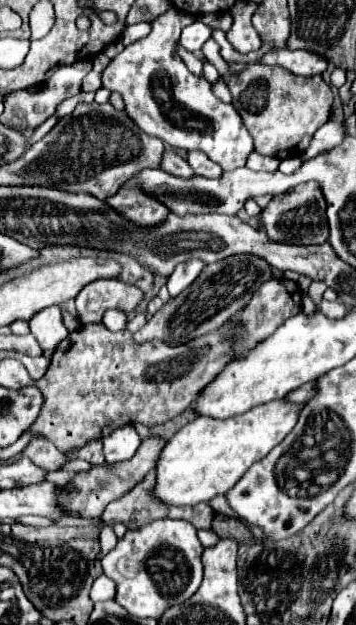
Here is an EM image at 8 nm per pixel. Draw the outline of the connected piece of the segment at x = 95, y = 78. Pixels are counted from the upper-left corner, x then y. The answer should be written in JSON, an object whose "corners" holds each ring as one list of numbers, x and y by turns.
{"corners":[[91,71,91,73,89,73,85,79,83,79,81,91,95,92,97,89,100,89,101,86,100,74,95,73,95,71]]}

